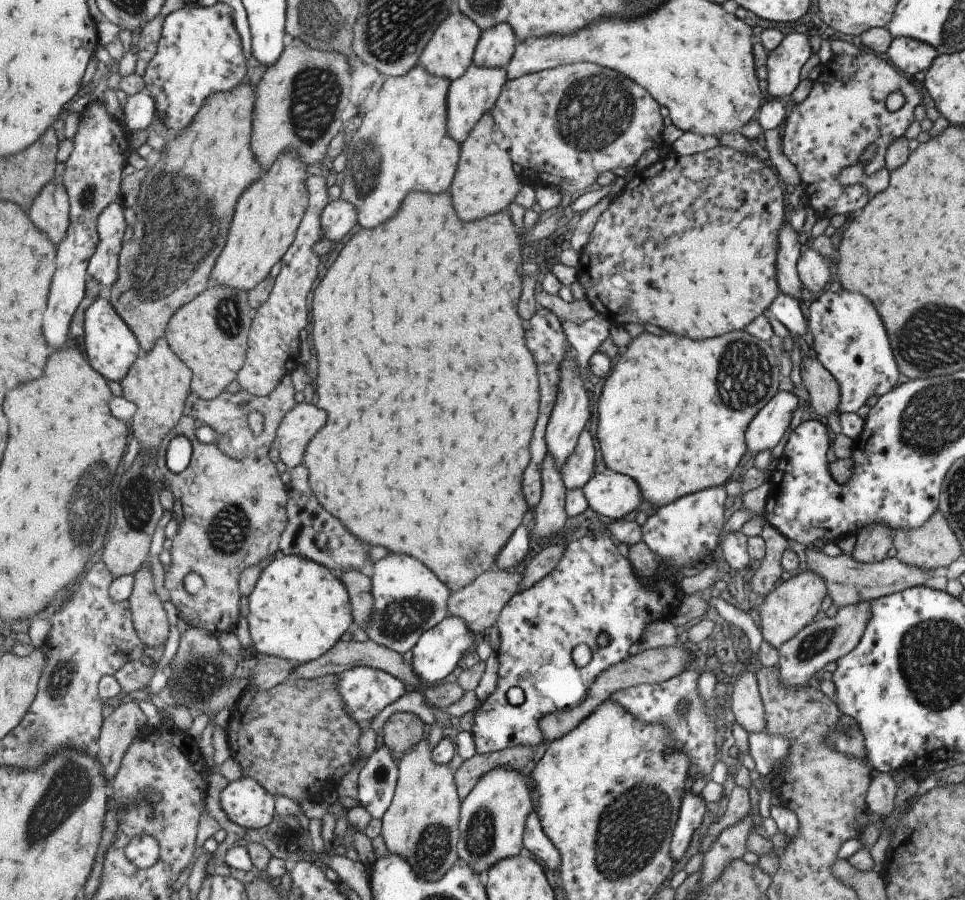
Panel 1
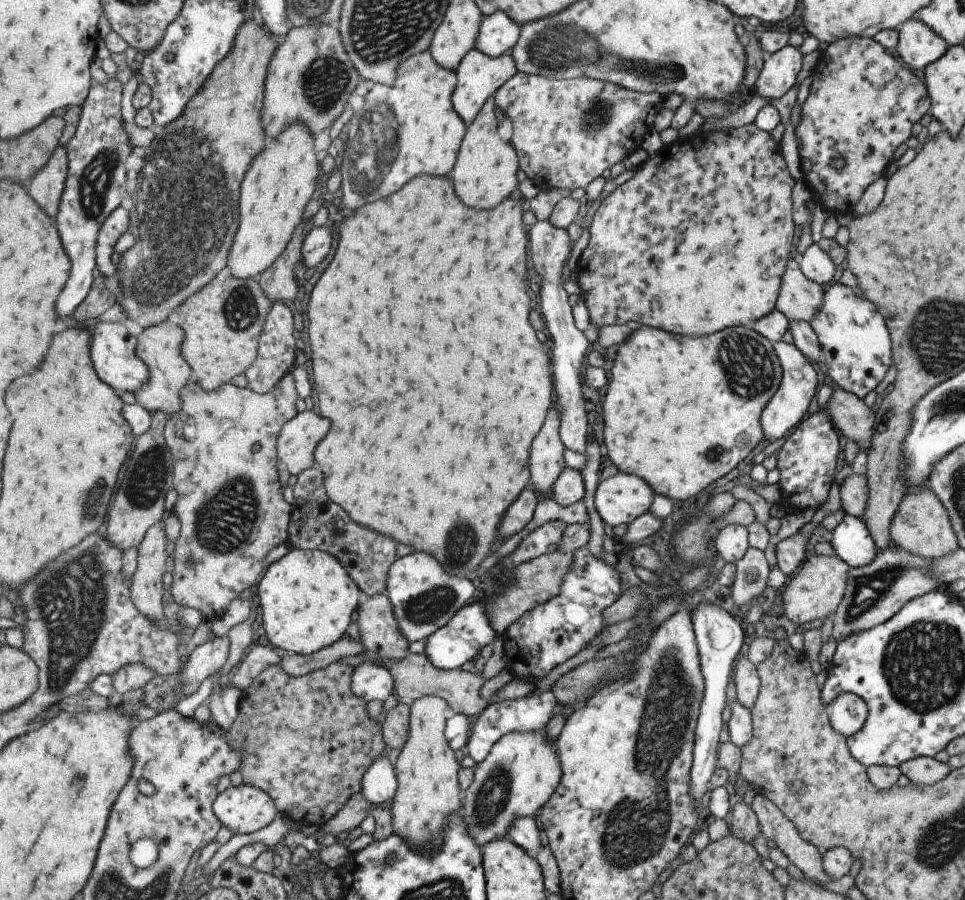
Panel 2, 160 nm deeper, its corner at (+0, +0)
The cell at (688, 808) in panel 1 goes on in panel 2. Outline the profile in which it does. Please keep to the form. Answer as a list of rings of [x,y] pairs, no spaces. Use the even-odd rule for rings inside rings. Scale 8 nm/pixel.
[[[698,603],[691,610],[690,619],[692,631],[698,650],[700,671],[704,678],[704,695],[702,696],[698,719],[694,730],[694,745],[692,748],[692,765],[690,768],[690,793],[694,805],[699,812],[703,805],[701,798],[705,796],[705,785],[716,768],[716,750],[719,731],[723,728],[725,718],[725,686],[735,664],[735,656],[743,647],[743,632],[739,624],[719,605]]]

